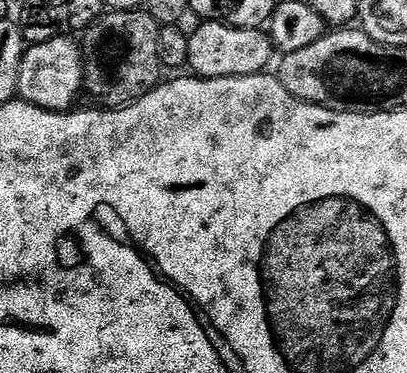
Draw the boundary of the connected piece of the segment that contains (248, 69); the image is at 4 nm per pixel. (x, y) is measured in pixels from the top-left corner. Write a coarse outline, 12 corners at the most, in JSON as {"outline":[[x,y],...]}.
{"outline":[[197,23],[188,64],[206,78],[253,76],[274,49],[267,31]]}

